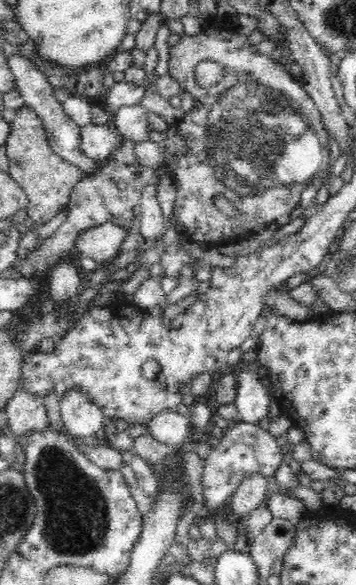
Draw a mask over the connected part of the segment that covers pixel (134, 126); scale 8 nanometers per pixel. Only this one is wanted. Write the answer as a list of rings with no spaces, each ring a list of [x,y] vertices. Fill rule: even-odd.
[[[140,104],[120,106],[112,115],[111,125],[125,139],[139,144],[152,138],[147,114],[149,109]]]

